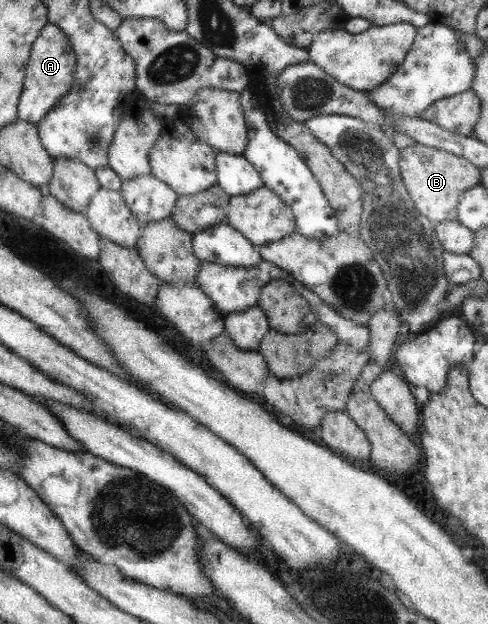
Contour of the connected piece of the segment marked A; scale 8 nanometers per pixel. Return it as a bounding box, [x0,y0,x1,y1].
[18,22,77,123]

